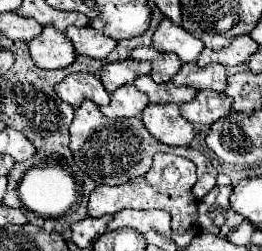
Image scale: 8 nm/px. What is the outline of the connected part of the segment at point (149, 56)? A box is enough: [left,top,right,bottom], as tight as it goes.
[131,47,181,83]

